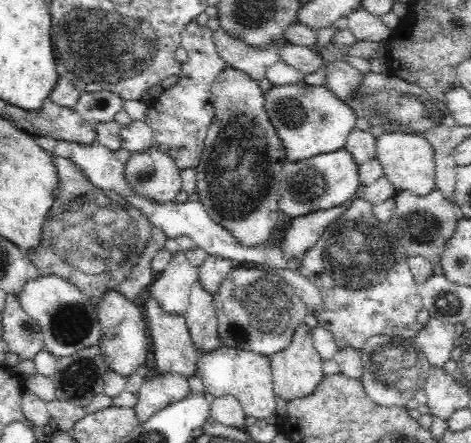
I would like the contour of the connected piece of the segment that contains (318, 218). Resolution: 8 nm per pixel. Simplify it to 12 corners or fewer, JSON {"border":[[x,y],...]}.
{"border":[[355,200],[295,218],[280,242],[282,256],[300,258]]}

